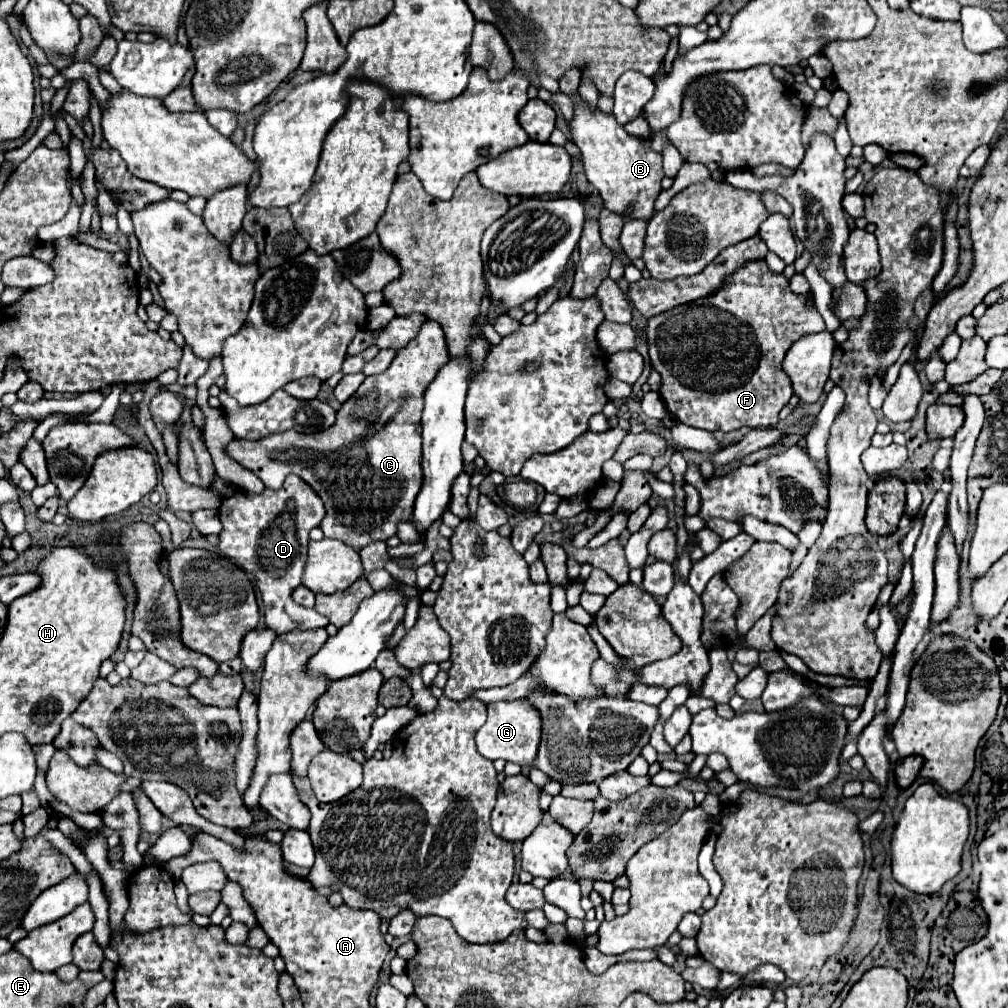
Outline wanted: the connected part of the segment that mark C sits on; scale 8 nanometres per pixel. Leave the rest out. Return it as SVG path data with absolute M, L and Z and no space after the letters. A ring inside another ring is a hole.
M426 320L414 340L408 342L402 350L396 352L390 368L378 376L368 376L358 392L342 404L338 410L336 424L318 434L300 434L300 432L280 432L270 434L262 440L238 440L234 438L226 446L226 454L236 460L246 470L254 472L270 490L280 490L288 474L300 476L310 484L316 494L324 500L328 516L324 516L320 528L324 536L338 538L352 548L362 548L374 540L388 540L396 534L400 520L410 520L410 506L422 488L422 426L420 416L424 408L424 392L430 382L436 378L438 370L450 360L446 348L446 336L438 322ZM400 400L396 414L386 414L392 402Z

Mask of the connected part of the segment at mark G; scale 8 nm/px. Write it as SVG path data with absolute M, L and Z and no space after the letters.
M512 700L512 702L492 702L488 704L488 720L476 734L478 752L488 760L506 760L520 764L522 768L532 766L542 734L540 712L528 700Z

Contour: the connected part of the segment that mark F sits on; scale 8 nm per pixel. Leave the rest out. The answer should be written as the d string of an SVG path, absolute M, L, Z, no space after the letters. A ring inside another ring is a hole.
M748 262L742 270L738 270L736 274L732 274L726 284L722 286L722 290L718 290L718 294L712 294L710 298L700 298L692 304L682 304L678 308L672 308L668 312L656 314L648 320L646 326L646 336L648 336L648 350L650 350L650 360L654 370L660 372L662 376L662 388L660 388L660 396L666 404L668 414L676 416L682 424L692 426L692 428L702 428L702 430L710 430L710 432L732 432L738 430L742 426L776 426L778 424L778 414L780 410L788 404L788 400L792 398L792 384L790 378L782 372L782 358L784 354L790 350L790 346L802 338L802 334L814 334L814 332L822 332L824 330L824 320L818 314L818 310L814 306L808 304L806 296L796 296L790 292L788 280L782 274L772 274L766 266L766 262Z

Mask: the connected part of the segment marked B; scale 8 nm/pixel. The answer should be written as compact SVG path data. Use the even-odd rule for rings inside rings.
M580 96L574 98L574 108L576 112L570 122L570 132L574 144L582 152L586 178L598 188L604 206L628 220L650 220L654 216L654 202L662 192L662 156L618 126L612 114L588 110Z

